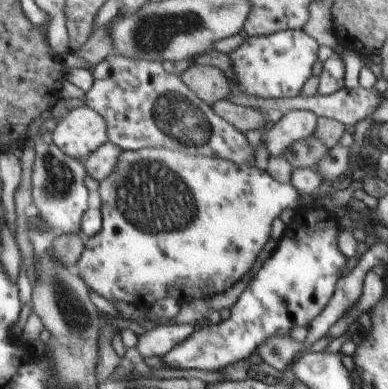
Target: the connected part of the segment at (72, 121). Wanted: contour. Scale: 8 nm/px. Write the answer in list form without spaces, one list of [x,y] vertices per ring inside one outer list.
[[[84,105],[68,111],[53,131],[53,144],[65,155],[83,161],[109,140],[106,121]]]

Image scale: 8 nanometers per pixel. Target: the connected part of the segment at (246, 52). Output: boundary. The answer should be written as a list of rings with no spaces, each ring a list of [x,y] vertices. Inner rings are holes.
[[[288,29],[261,37],[248,37],[240,48],[229,53],[237,82],[231,82],[234,93],[246,92],[262,98],[296,97],[302,85],[312,77],[312,65],[318,60],[316,39],[302,29]]]

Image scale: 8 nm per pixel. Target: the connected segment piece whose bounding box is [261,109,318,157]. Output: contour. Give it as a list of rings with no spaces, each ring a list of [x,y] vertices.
[[[296,109],[284,113],[274,126],[265,131],[261,141],[269,157],[282,156],[294,142],[308,138],[317,125],[317,114],[306,109]]]

